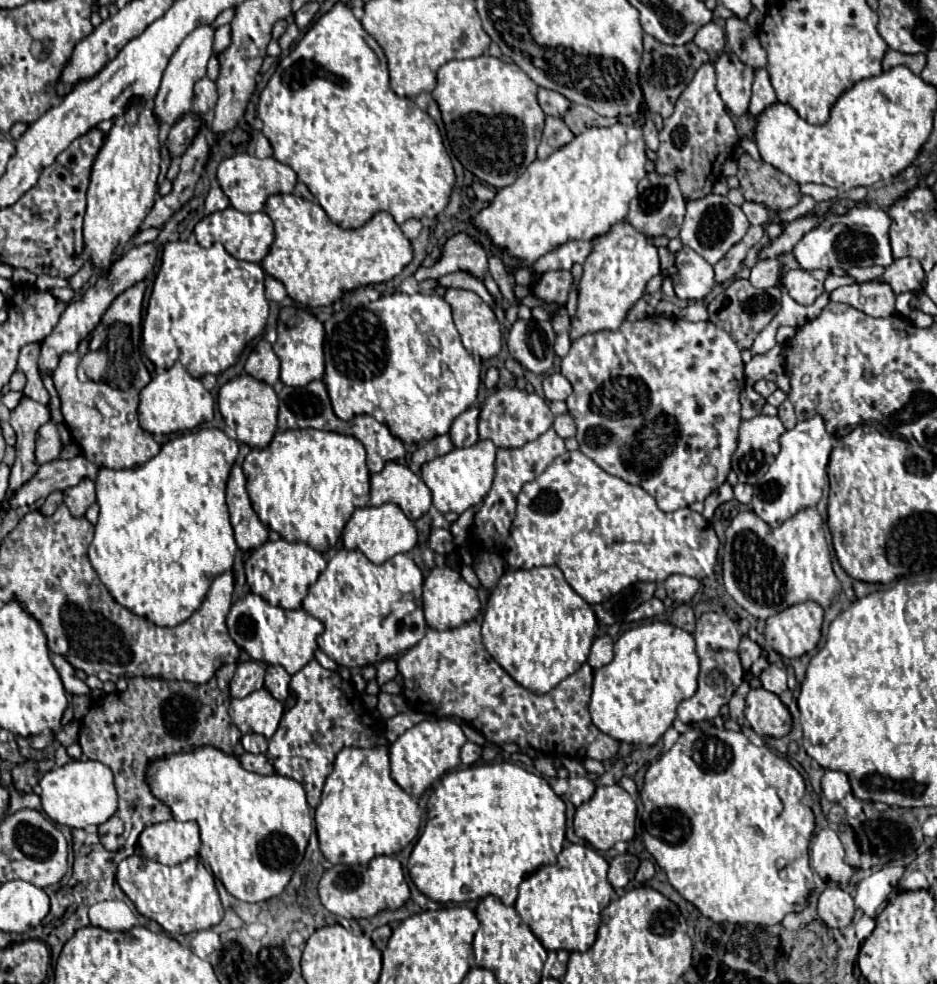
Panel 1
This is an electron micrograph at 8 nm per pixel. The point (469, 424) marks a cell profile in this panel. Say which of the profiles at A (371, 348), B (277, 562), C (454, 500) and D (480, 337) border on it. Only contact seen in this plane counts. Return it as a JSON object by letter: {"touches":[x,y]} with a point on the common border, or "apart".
{"A":{"touches":[458,416]},"B":"apart","C":{"touches":[466,446]},"D":"apart"}

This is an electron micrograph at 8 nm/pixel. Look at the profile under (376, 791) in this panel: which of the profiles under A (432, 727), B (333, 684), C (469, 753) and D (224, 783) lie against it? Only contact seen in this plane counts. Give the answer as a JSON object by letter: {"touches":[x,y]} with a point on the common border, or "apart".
{"A":{"touches":[396,782]},"B":{"touches":[335,758]},"C":"apart","D":{"touches":[314,819]}}

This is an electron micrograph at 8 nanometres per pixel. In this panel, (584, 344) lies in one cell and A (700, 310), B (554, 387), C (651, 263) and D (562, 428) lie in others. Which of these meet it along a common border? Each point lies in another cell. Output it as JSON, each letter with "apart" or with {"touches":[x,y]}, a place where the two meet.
{"A":{"touches":[693,320]},"B":{"touches":[568,382]},"C":{"touches":[600,330]},"D":{"touches":[574,423]}}

